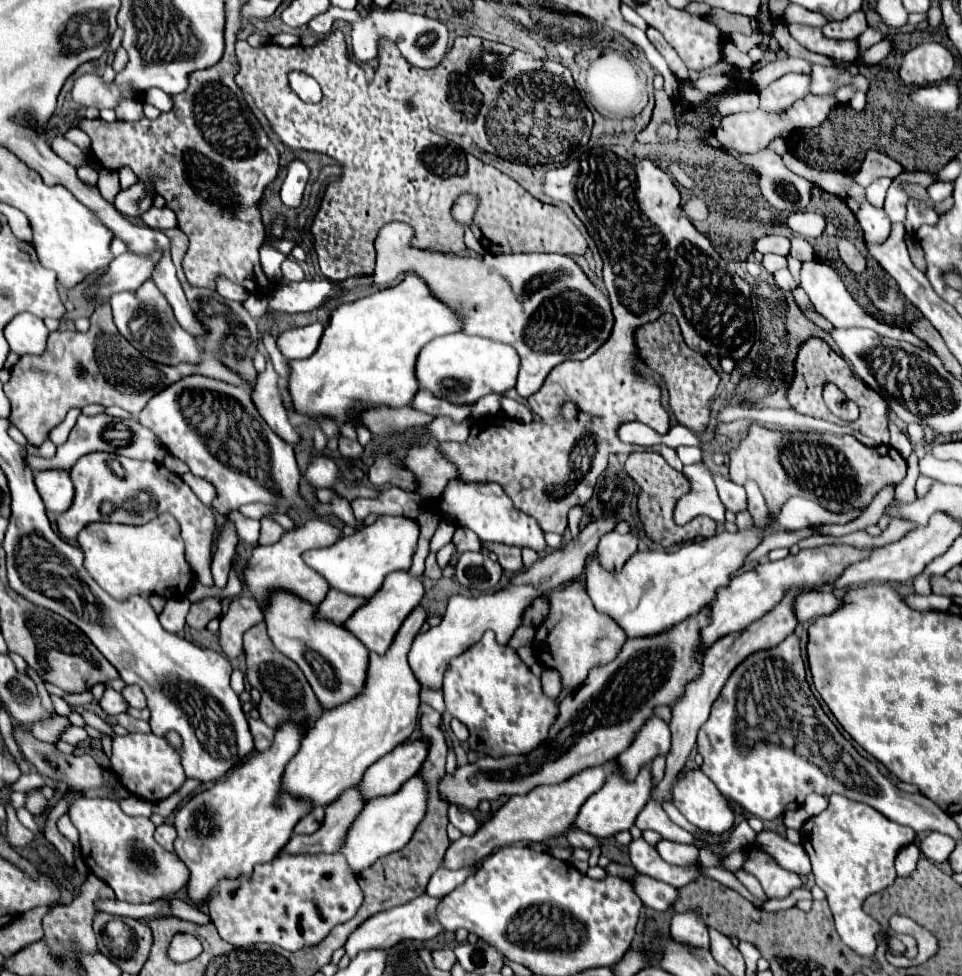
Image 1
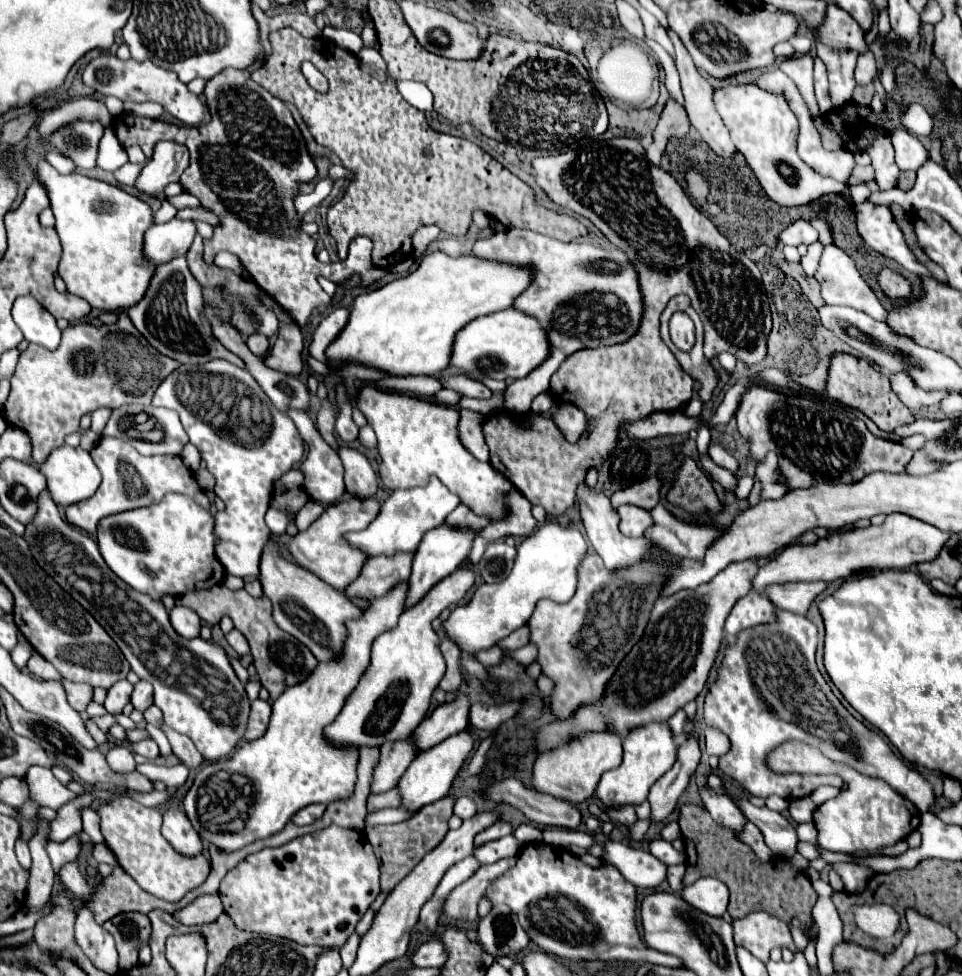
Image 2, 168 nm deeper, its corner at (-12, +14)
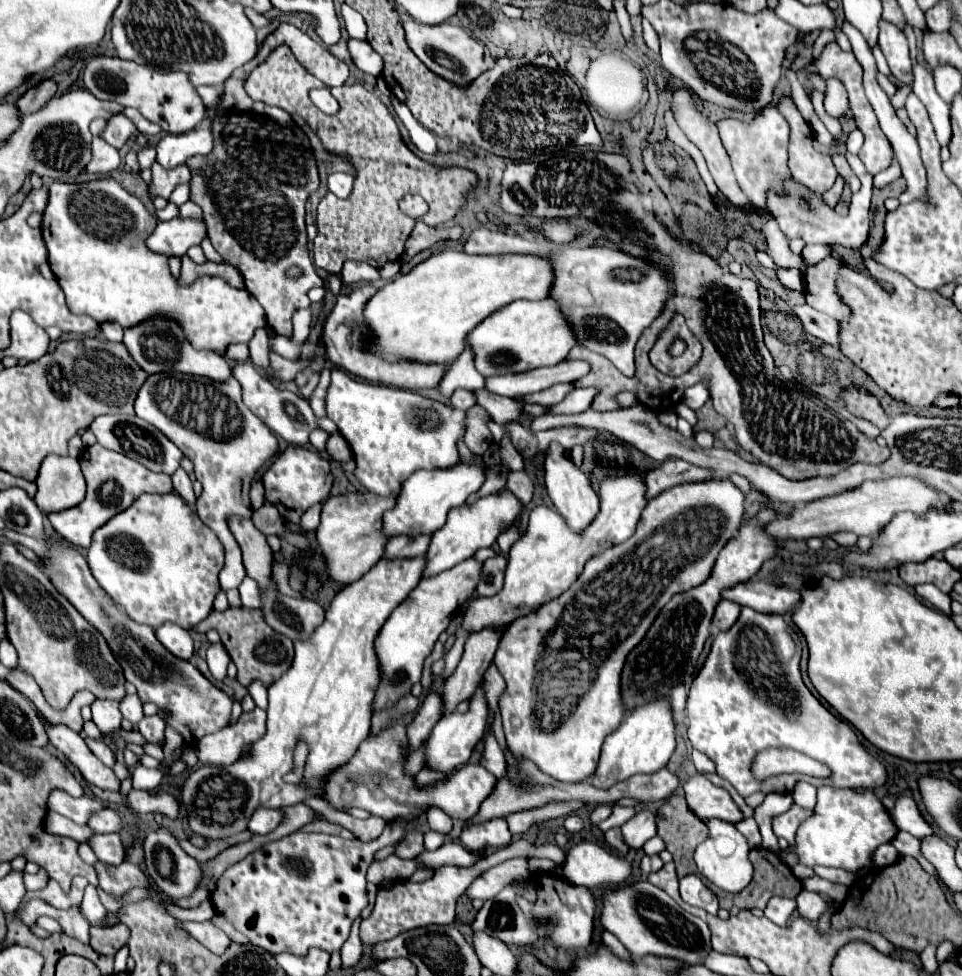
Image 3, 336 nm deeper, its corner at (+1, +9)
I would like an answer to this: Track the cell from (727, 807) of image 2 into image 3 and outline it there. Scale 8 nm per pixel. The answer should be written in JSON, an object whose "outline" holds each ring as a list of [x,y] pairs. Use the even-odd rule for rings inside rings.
{"outline":[[[707,820],[707,828],[709,838],[695,850],[695,862],[699,872],[725,892],[741,892],[751,882],[753,876],[753,866],[749,862],[751,848],[747,844],[747,838],[733,824],[723,820]]]}

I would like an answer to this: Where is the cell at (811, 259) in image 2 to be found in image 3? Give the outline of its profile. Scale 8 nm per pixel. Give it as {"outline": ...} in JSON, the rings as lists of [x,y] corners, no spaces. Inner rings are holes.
{"outline":[[[809,244],[809,246],[805,246],[805,250],[803,250],[803,258],[805,258],[807,262],[811,262],[811,264],[821,262],[821,260],[827,258],[829,254],[831,254],[831,248],[829,248],[829,246],[821,246],[821,244]]]}

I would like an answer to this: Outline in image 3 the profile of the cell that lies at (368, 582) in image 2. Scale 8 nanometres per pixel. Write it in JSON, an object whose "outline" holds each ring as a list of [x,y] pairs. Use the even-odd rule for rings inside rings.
{"outline":[[[423,534],[419,538],[391,538],[385,548],[385,558],[411,558],[427,552],[431,542],[431,534]]]}

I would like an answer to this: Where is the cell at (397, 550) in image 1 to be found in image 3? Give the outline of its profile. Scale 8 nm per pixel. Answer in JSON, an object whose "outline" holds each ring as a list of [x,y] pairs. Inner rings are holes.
{"outline":[[[461,460],[455,466],[443,468],[443,470],[437,468],[437,470],[417,470],[417,472],[413,472],[403,482],[403,490],[397,498],[395,508],[385,512],[383,532],[387,536],[433,534],[435,530],[439,530],[445,524],[447,514],[453,506],[465,504],[469,494],[475,494],[483,486],[483,478],[485,478],[483,466],[479,462],[473,462],[473,460],[471,462]]]}

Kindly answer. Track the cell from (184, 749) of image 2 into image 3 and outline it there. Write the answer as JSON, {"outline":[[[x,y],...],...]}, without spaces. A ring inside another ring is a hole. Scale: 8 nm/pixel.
{"outline":[[[155,714],[155,716],[145,716],[138,724],[138,731],[150,743],[158,744],[165,739],[165,720]]]}

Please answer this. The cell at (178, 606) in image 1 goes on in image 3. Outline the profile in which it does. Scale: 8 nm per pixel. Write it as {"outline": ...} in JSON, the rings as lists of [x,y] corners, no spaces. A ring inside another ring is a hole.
{"outline":[[[163,624],[161,628],[155,630],[157,640],[171,652],[175,654],[175,658],[183,658],[183,660],[191,660],[193,656],[193,640],[189,636],[187,630],[183,630],[177,624]]]}

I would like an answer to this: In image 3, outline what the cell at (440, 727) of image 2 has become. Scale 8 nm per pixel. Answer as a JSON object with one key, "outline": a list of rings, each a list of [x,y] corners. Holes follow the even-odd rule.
{"outline":[[[485,628],[485,630],[473,632],[467,638],[463,658],[443,688],[445,714],[453,712],[459,702],[473,696],[479,682],[483,680],[483,674],[487,672],[487,668],[493,662],[501,634],[503,634],[503,630]]]}

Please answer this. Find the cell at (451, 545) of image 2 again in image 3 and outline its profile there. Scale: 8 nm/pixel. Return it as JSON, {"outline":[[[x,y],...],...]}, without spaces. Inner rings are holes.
{"outline":[[[507,488],[503,492],[483,496],[483,498],[475,500],[473,504],[455,506],[455,510],[451,510],[445,526],[441,530],[437,530],[431,538],[431,544],[427,550],[427,568],[425,568],[423,576],[425,578],[435,576],[435,574],[449,570],[451,566],[471,558],[479,548],[493,546],[497,536],[515,524],[521,510],[523,510],[523,502]]]}

